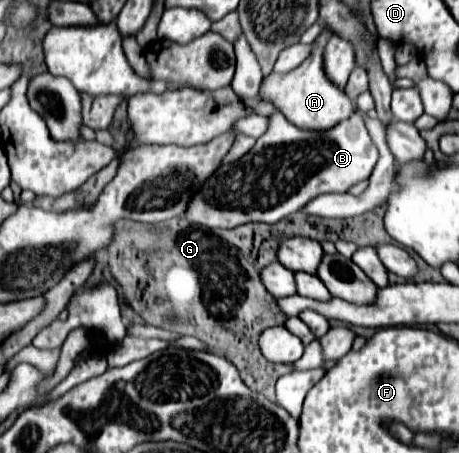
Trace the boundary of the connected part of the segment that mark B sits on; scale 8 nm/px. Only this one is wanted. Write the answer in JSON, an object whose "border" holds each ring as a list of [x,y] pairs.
{"border":[[[275,112],[269,116],[267,132],[257,138],[251,152],[247,152],[239,162],[223,164],[211,176],[211,180],[207,180],[207,184],[195,194],[195,198],[191,200],[191,206],[185,212],[185,220],[205,228],[235,228],[247,222],[275,224],[281,218],[293,212],[299,212],[307,202],[311,202],[319,194],[347,192],[353,184],[367,180],[371,176],[371,170],[377,158],[379,158],[379,152],[365,128],[361,114],[353,114],[351,120],[343,120],[331,130],[307,132],[291,126],[281,112]]]}

